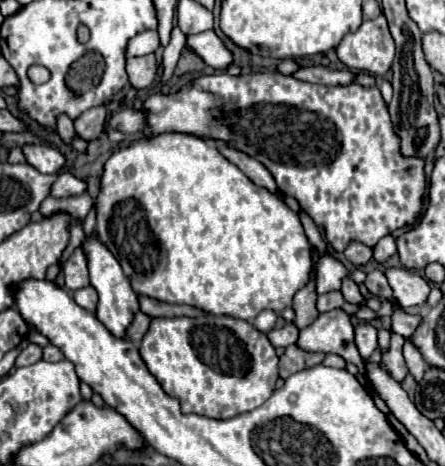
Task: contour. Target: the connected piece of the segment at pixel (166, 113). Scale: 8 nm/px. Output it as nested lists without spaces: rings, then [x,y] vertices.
[[[279,72],[241,76],[215,74],[193,80],[177,94],[151,96],[143,110],[149,112],[145,136],[185,132],[205,140],[219,138],[259,160],[273,174],[277,186],[293,196],[313,222],[325,230],[325,238],[333,252],[341,254],[353,240],[373,248],[383,236],[413,226],[423,214],[427,192],[425,160],[419,160],[419,156],[403,156],[403,152],[399,152],[399,136],[395,136],[379,88],[363,88],[359,84],[309,84]]]

